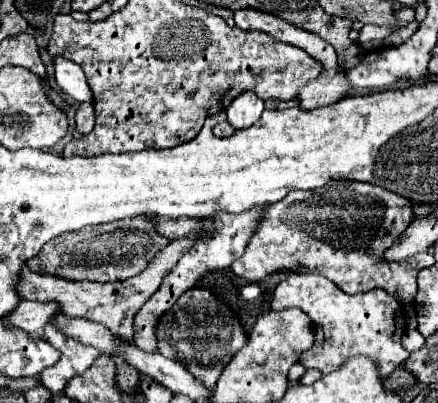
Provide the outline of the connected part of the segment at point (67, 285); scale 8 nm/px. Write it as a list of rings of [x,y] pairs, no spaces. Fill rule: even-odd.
[[[206,218],[204,222],[198,224],[196,234],[192,236],[184,236],[180,240],[172,240],[170,246],[166,246],[160,254],[156,254],[156,258],[150,262],[150,266],[140,272],[134,278],[128,278],[124,282],[68,282],[64,278],[52,278],[52,274],[36,274],[30,272],[28,266],[24,266],[24,274],[20,276],[20,282],[16,284],[16,288],[20,290],[20,296],[26,300],[40,300],[40,302],[58,302],[62,312],[68,316],[78,316],[78,318],[88,318],[92,322],[100,322],[106,328],[110,328],[114,334],[118,334],[120,338],[134,342],[134,316],[136,312],[144,306],[144,302],[158,290],[162,278],[176,266],[176,262],[194,246],[194,242],[200,238],[200,234],[208,234],[214,230],[214,222],[212,218]]]

